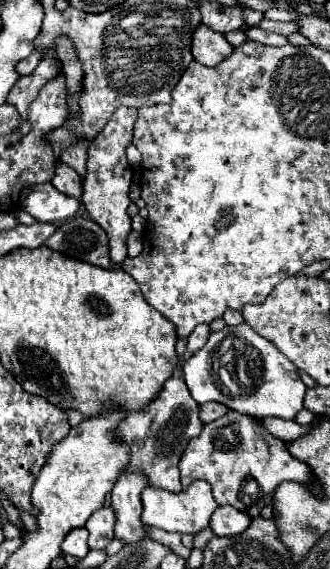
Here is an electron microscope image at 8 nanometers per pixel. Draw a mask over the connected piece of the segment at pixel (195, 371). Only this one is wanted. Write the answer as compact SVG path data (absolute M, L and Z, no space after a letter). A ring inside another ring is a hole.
M247 324L225 326L213 332L207 344L183 362L183 378L197 404L219 402L255 418L277 416L293 420L303 408L307 390L297 366L273 342L259 336Z

